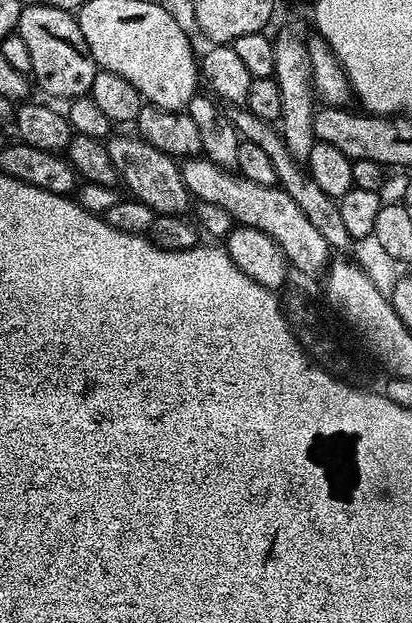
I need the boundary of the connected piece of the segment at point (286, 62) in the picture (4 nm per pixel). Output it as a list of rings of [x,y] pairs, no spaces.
[[[283,28],[279,33],[274,33],[275,46],[275,74],[274,80],[278,82],[283,103],[283,119],[281,121],[281,135],[289,154],[294,160],[305,162],[311,153],[311,147],[317,143],[314,134],[316,103],[313,101],[311,90],[311,75],[306,43],[303,41],[305,32],[299,28]]]

